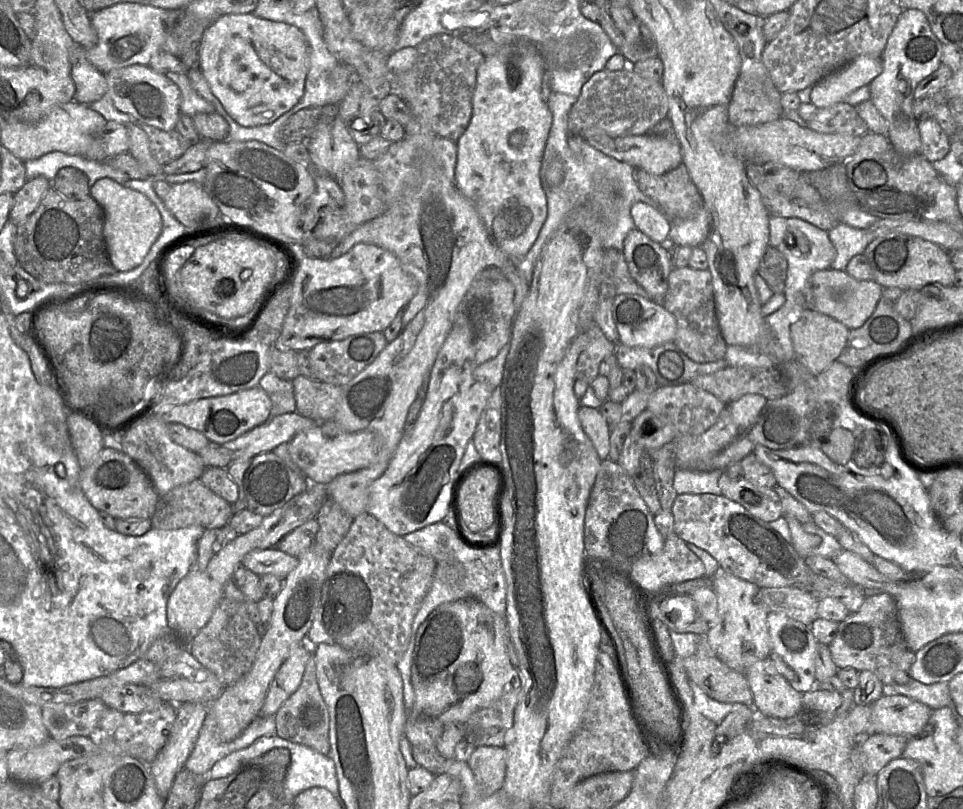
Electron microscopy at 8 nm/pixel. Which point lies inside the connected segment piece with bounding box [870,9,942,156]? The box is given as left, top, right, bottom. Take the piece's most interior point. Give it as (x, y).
(913, 52)

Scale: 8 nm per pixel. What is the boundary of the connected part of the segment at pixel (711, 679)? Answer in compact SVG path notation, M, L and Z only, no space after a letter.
M691 655L681 660L690 681L712 699L723 703L754 706L754 698L744 673L730 669L717 657Z

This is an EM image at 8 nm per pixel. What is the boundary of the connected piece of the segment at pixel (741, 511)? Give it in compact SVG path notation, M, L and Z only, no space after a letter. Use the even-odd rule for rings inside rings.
M681 494L674 500L671 513L675 533L686 543L707 551L722 571L754 584L759 589L796 587L812 593L814 572L769 523L748 513L741 505L723 495Z

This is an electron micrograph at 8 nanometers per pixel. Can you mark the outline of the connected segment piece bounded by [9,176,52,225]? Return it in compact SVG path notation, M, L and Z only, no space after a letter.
M43 176L26 181L22 188L14 193L9 222L15 225L22 223L37 209L50 188L52 188L52 182Z

